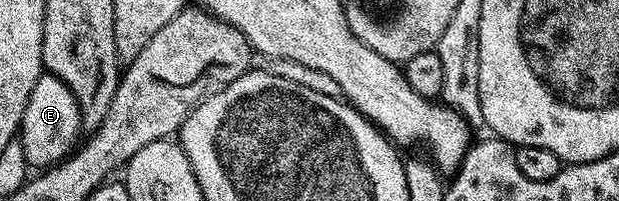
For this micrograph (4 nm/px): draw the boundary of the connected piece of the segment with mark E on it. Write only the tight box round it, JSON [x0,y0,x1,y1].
[18,72,78,167]

